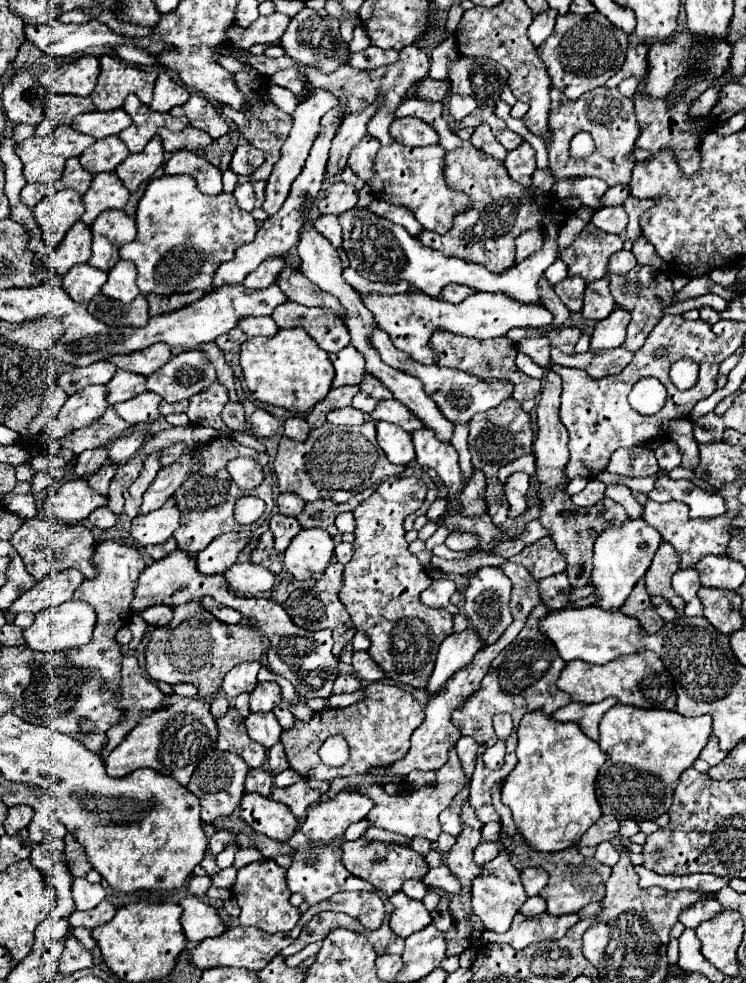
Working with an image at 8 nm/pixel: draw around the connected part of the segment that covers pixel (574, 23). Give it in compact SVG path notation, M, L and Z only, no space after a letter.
M572 12L558 16L552 36L538 46L538 56L548 68L552 86L562 90L570 100L576 100L580 94L590 92L598 86L604 86L610 76L620 70L628 46L628 34L620 28L612 28L612 22L600 12L588 16L576 16Z

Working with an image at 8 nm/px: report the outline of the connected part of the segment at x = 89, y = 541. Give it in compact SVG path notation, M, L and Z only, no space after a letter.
M32 518L22 524L22 528L16 532L16 536L10 542L14 550L18 552L18 556L22 558L26 572L36 582L40 582L40 578L44 578L48 572L58 572L68 568L76 568L84 572L86 578L96 574L92 564L92 552L96 542L92 538L92 532L86 526L70 526L70 524L58 524L58 522Z

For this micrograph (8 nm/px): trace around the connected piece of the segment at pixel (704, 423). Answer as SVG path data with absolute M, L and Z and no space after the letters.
M708 412L700 418L694 420L694 438L700 444L710 444L710 442L720 442L722 432L724 432L724 420L718 418L714 412Z

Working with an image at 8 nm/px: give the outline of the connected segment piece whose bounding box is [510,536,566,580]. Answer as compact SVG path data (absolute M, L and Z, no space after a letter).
M544 536L536 544L524 548L520 554L512 556L510 562L526 566L536 580L566 570L566 558L556 550L556 544L550 536Z

